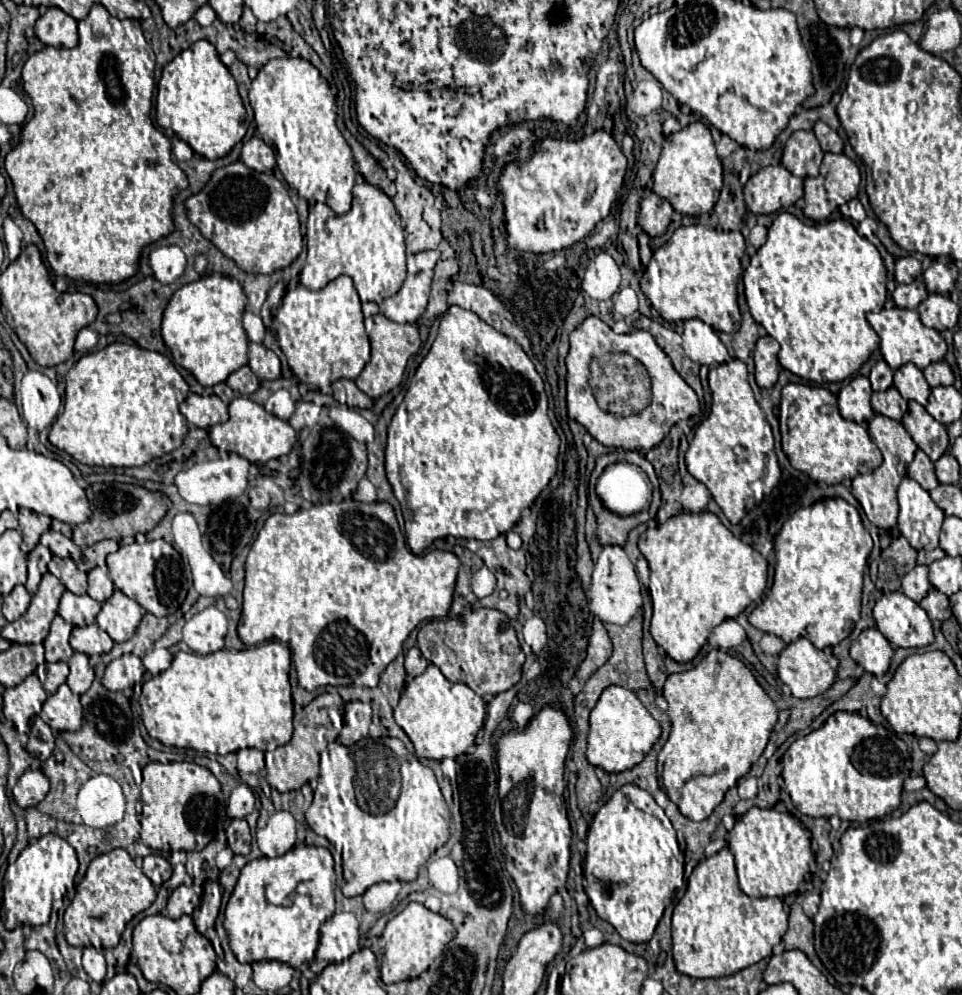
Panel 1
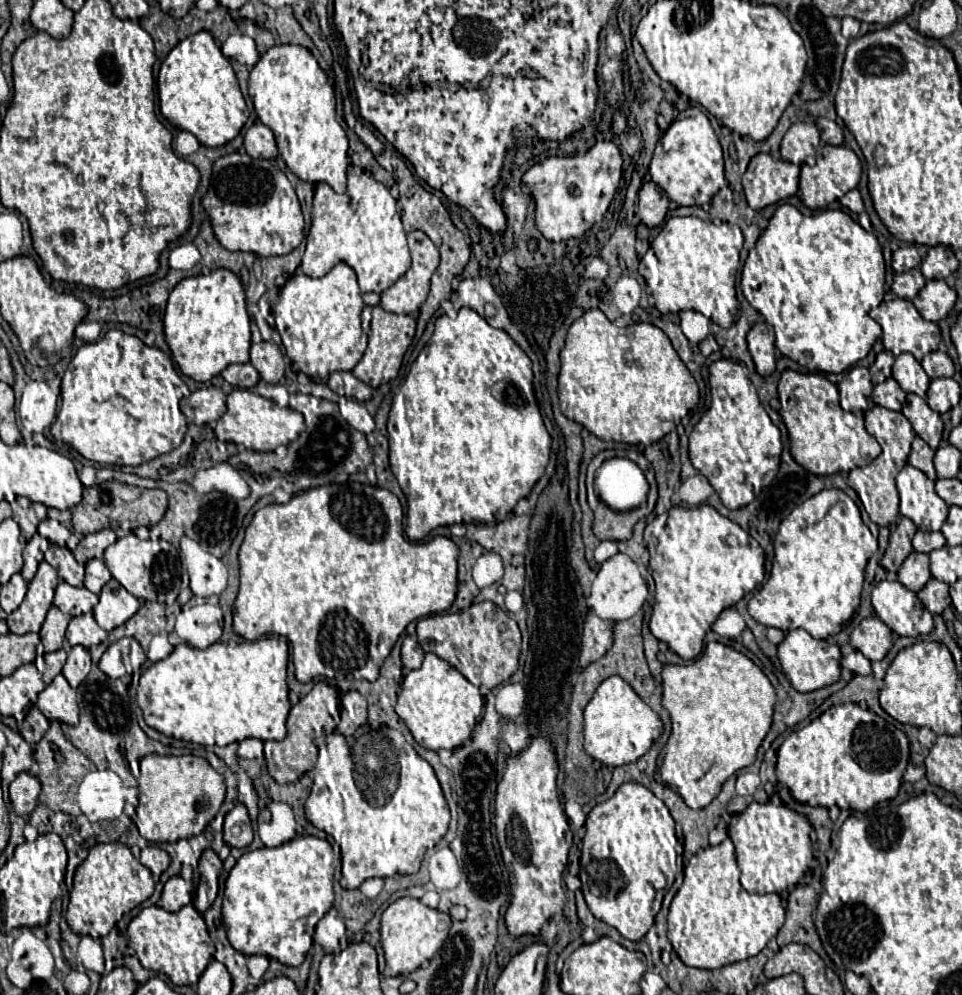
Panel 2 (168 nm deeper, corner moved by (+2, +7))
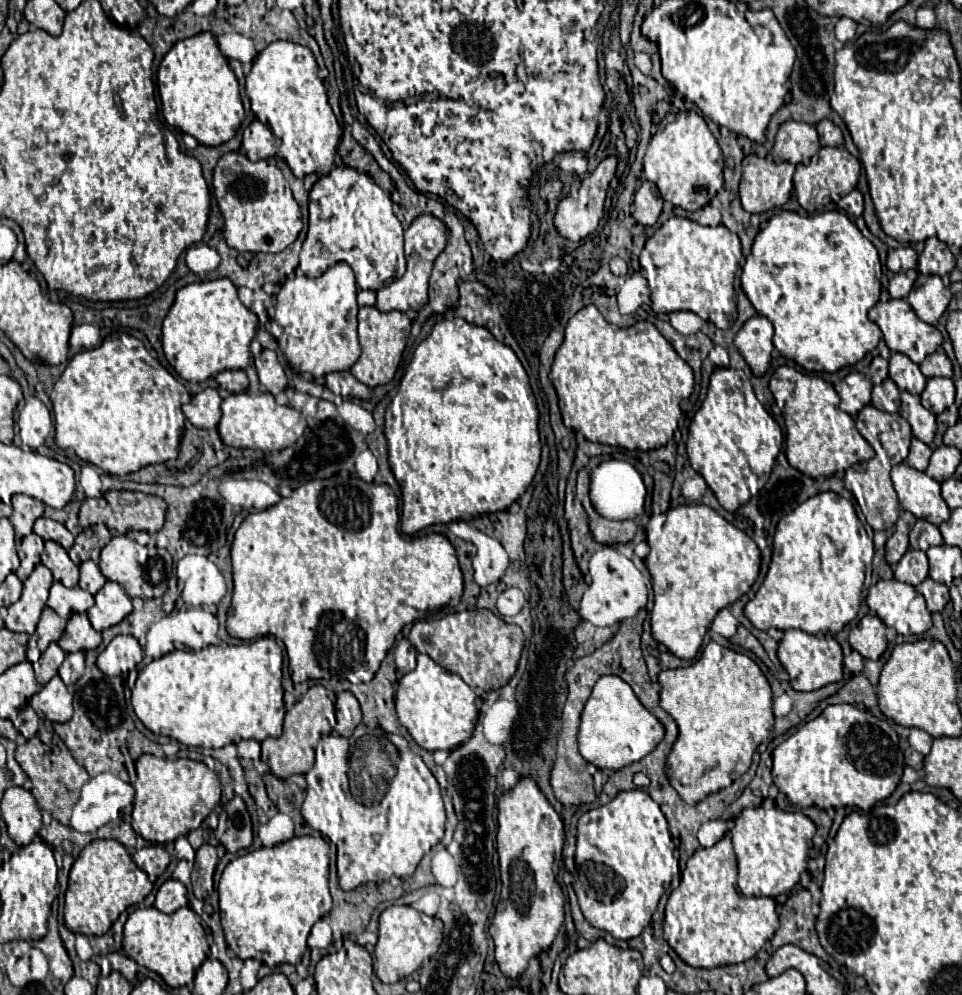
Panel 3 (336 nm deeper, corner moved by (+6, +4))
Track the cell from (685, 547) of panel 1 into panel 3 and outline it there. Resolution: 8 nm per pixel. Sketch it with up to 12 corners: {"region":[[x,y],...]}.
{"region":[[705,504],[651,516],[651,634],[697,656],[759,548]]}

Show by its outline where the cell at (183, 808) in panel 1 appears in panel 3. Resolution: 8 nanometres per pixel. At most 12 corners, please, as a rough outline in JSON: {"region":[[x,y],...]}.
{"region":[[189,758],[137,762],[133,830],[153,844],[199,828],[221,800]]}

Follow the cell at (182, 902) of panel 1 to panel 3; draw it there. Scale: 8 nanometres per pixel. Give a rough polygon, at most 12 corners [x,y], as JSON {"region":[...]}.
{"region":[[167,880],[155,898],[155,908],[171,914],[187,906],[187,888]]}

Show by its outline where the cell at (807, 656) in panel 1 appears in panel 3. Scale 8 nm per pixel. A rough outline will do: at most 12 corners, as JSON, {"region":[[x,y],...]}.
{"region":[[785,630],[777,656],[793,690],[843,678],[835,638]]}

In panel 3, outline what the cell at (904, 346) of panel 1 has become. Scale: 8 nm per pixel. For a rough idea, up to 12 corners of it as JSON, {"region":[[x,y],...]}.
{"region":[[907,300],[869,310],[891,352],[921,362],[941,332],[919,320]]}

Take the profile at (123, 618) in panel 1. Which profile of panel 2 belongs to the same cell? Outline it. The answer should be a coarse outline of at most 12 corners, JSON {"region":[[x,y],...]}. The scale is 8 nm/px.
{"region":[[111,579],[93,607],[105,631],[123,625],[139,609],[121,583]]}

